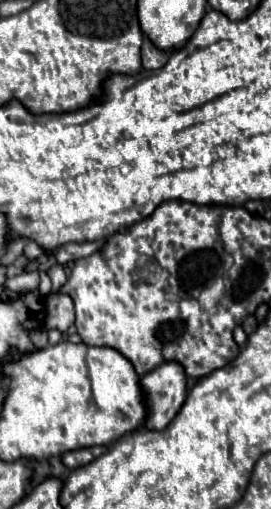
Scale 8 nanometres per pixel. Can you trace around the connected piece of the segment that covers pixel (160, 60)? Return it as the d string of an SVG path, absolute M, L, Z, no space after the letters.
M144 37L144 43L142 43L142 67L152 71L156 67L164 67L164 63L168 61L168 51L162 51L158 47L154 47L154 43Z

